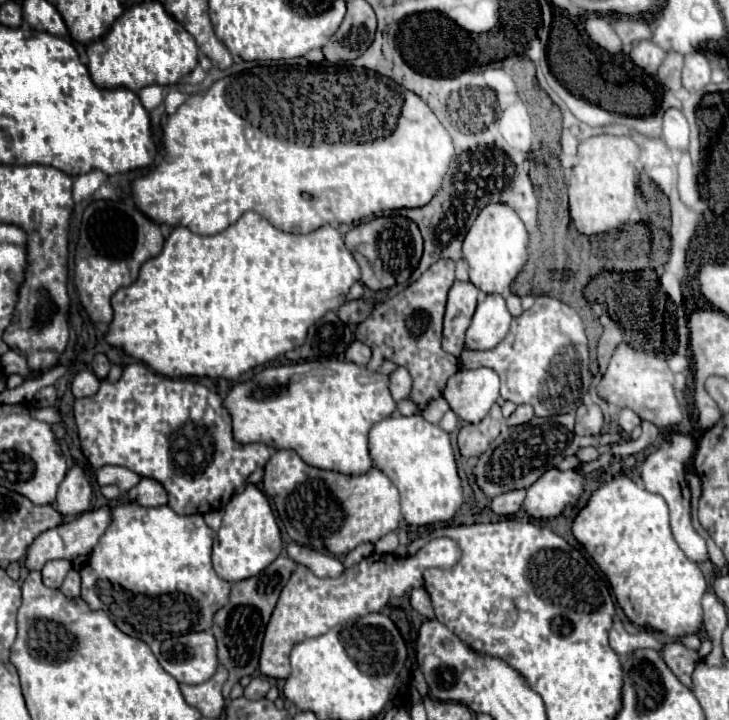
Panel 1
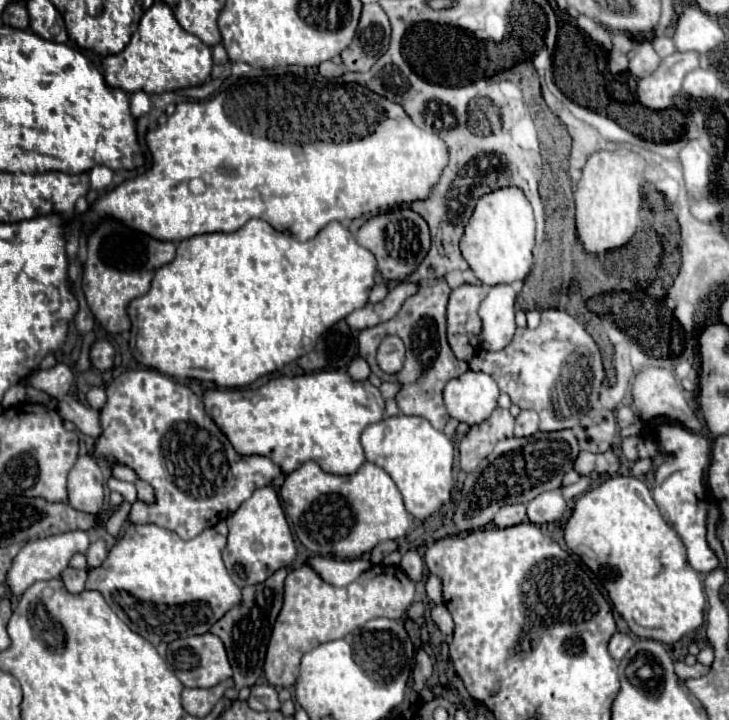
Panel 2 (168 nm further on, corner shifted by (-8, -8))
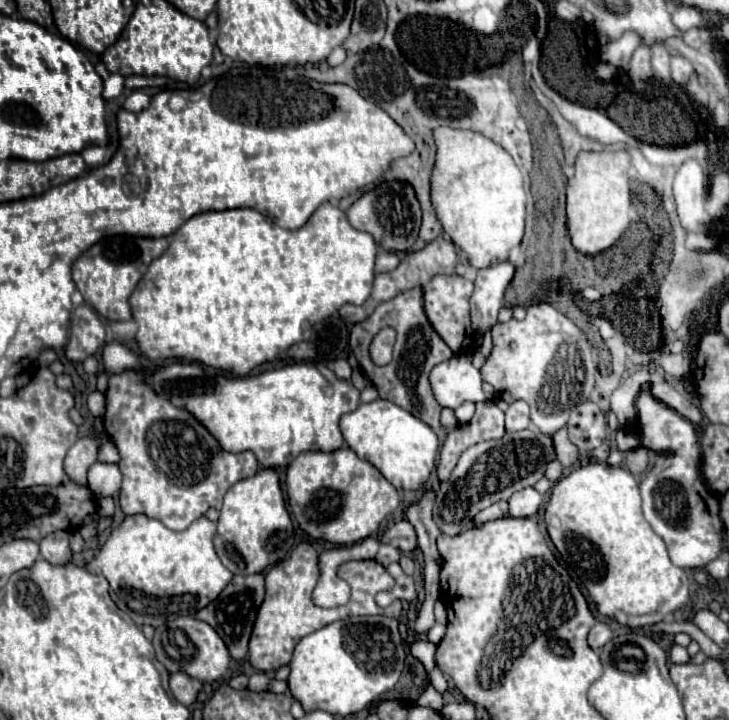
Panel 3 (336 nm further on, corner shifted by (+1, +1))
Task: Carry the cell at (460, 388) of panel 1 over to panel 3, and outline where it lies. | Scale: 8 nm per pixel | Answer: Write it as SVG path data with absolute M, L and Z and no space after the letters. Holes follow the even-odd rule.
M453 355L449 361L435 365L429 381L441 407L457 409L465 401L485 401L481 373L467 355Z

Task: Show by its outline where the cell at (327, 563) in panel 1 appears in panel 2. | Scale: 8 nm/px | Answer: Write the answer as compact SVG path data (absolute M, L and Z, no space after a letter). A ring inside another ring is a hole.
M310 558L310 566L320 574L322 580L326 580L332 586L348 586L354 582L362 572L372 568L372 562L368 558L358 560L336 560L336 558Z

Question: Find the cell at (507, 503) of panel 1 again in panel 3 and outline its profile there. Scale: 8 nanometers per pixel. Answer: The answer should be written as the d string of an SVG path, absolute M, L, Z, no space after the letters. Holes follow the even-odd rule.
M497 501L497 503L493 503L491 507L479 511L473 521L475 521L475 525L481 525L481 523L485 523L485 521L501 519L501 517L507 517L507 515L509 515L509 503L507 503L507 501Z

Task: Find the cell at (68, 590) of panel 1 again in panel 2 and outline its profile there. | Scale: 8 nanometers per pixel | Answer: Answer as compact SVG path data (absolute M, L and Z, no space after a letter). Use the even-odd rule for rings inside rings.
M66 566L66 570L62 570L62 574L60 574L66 590L72 592L72 594L78 594L78 592L84 590L86 576L88 576L86 570L74 570L72 566Z

